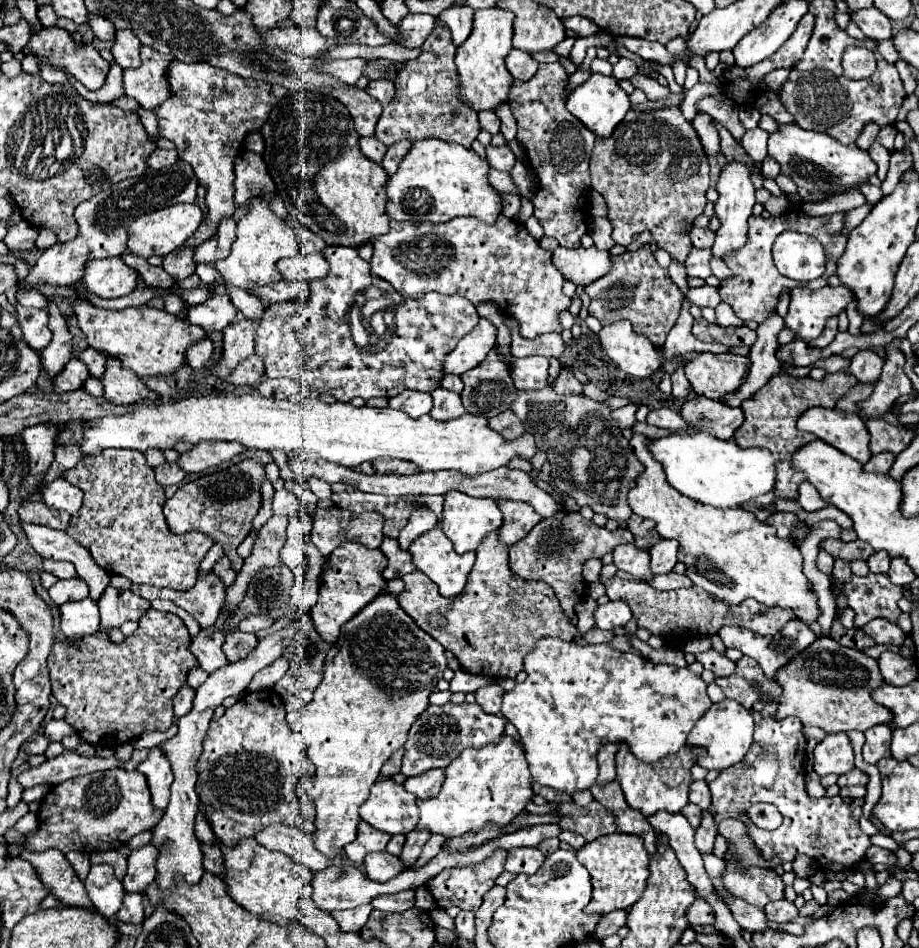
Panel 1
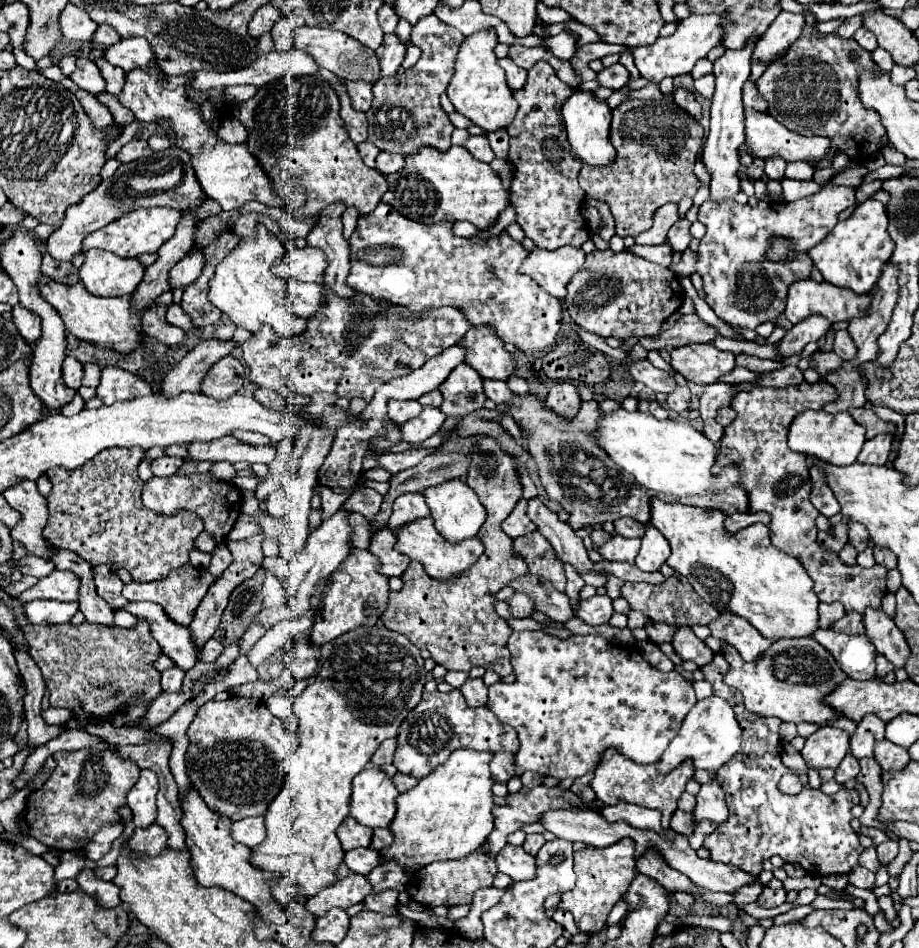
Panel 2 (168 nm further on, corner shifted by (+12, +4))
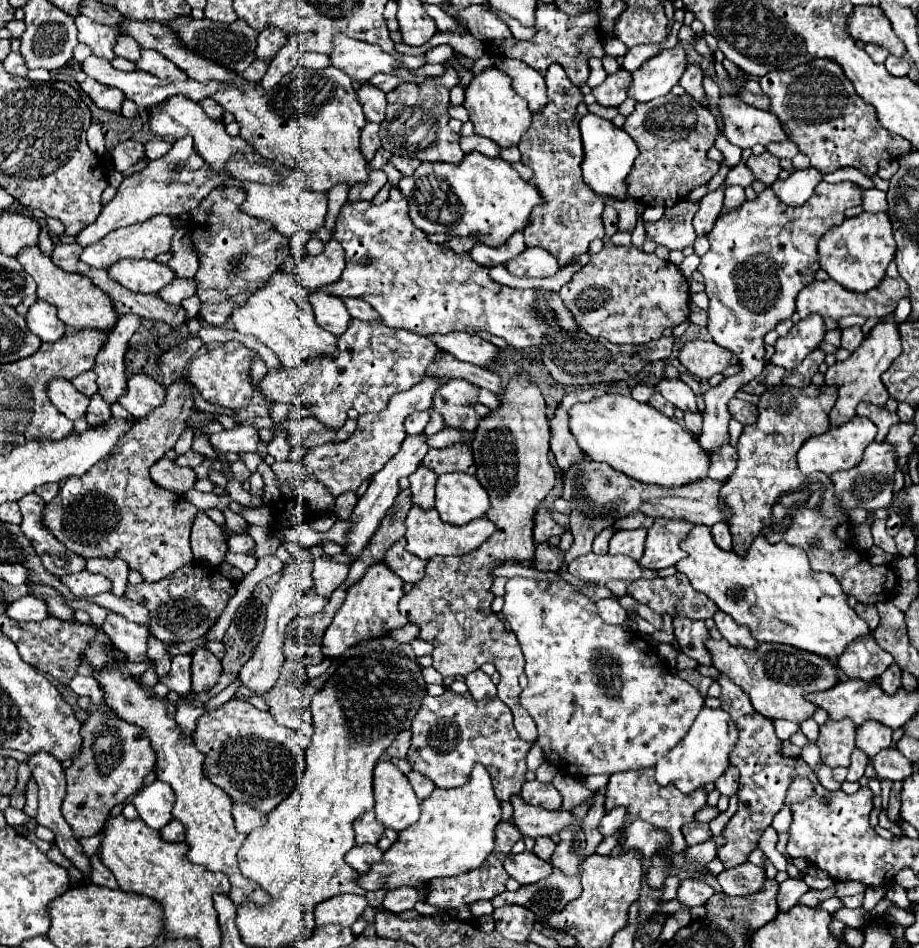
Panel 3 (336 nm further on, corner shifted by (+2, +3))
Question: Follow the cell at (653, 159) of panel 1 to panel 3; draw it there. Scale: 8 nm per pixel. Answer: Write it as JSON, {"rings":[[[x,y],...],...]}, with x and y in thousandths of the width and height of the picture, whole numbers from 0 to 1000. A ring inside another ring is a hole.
{"rings":[[[727,98],[718,104],[712,104],[709,109],[692,111],[690,119],[681,123],[679,138],[692,149],[696,157],[696,164],[690,170],[688,182],[683,185],[683,206],[703,218],[712,218],[712,216],[731,218],[738,212],[742,212],[755,197],[770,193],[781,182],[781,172],[770,168],[770,157],[777,153],[783,140],[779,123],[749,98],[740,102]]]}

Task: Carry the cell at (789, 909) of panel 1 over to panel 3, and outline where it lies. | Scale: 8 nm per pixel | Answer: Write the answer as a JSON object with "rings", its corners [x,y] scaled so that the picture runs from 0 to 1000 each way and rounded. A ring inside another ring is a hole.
{"rings":[[[873,925],[868,927],[855,927],[853,931],[849,931],[849,942],[847,942],[847,959],[849,961],[857,961],[860,957],[864,957],[868,953],[868,948],[879,940],[879,934],[873,929]]]}

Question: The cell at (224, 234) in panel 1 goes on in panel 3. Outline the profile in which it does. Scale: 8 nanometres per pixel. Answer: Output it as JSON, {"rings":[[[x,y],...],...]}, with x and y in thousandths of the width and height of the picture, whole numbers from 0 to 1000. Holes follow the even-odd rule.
{"rings":[[[192,294],[192,299],[185,299],[185,301],[178,303],[178,307],[174,307],[172,311],[174,311],[181,320],[185,320],[185,322],[196,322],[198,315],[202,315],[202,313],[207,313],[207,311],[213,309],[211,305],[213,305],[211,294]]]}

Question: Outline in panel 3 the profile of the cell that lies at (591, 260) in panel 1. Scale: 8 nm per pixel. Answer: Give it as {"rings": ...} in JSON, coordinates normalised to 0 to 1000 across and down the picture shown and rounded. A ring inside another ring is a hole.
{"rings":[[[575,261],[566,271],[555,273],[548,277],[557,290],[572,290],[572,292],[601,292],[612,282],[588,261]]]}

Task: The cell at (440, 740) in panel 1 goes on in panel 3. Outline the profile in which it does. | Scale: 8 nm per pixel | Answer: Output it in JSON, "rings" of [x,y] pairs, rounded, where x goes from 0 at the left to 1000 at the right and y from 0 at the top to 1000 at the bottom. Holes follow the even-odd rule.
{"rings":[[[485,727],[479,735],[468,735],[464,733],[459,737],[459,744],[448,758],[448,786],[442,796],[444,805],[448,807],[450,813],[468,820],[474,830],[503,830],[505,826],[511,824],[514,809],[518,805],[524,805],[535,820],[535,828],[540,834],[542,845],[555,845],[557,839],[564,839],[568,828],[572,826],[572,794],[579,786],[575,782],[568,782],[557,765],[557,752],[553,746],[542,737],[524,737],[516,739],[511,731],[498,733],[492,727]]]}

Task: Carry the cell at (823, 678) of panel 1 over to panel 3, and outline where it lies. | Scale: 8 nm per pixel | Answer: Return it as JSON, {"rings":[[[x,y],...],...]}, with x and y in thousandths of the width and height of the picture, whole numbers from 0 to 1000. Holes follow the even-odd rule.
{"rings":[[[768,674],[766,680],[775,691],[775,704],[794,714],[816,735],[820,750],[836,758],[857,758],[866,763],[881,758],[888,744],[877,742],[875,733],[884,729],[899,729],[912,718],[912,704],[905,704],[901,695],[892,695],[892,691],[879,691],[877,687],[866,687],[857,680],[827,678],[823,685],[812,685],[799,682],[790,674]]]}

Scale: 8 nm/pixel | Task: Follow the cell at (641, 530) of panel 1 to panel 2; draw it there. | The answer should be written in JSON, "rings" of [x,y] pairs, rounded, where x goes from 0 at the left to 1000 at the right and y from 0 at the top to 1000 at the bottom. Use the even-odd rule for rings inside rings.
{"rings":[[[675,546],[668,551],[670,563],[679,568],[699,568],[703,563],[703,553],[690,549],[690,546]]]}

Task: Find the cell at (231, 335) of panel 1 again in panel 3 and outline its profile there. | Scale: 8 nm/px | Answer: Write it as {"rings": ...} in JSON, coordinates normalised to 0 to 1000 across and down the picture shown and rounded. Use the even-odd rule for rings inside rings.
{"rings":[[[185,404],[181,423],[157,442],[148,442],[146,450],[131,461],[126,472],[104,488],[96,501],[87,505],[65,507],[63,522],[50,531],[46,552],[57,564],[67,571],[83,585],[98,588],[128,588],[150,602],[157,613],[168,615],[187,607],[202,594],[209,594],[207,558],[215,535],[200,524],[172,514],[161,495],[202,455],[207,434],[211,429],[207,408],[200,404]]]}

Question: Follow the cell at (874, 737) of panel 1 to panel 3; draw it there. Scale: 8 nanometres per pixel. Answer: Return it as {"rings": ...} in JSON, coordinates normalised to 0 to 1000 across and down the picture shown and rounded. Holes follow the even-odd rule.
{"rings":[[[942,761],[931,769],[931,788],[938,790],[947,801],[971,786],[971,769],[953,761]]]}

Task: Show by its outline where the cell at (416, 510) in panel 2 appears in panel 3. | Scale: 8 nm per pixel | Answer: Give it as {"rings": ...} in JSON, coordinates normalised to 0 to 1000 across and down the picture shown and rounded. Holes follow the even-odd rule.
{"rings":[[[457,491],[444,503],[446,518],[448,518],[448,531],[450,533],[457,533],[461,537],[472,535],[472,512],[474,512],[474,505],[477,505],[477,501],[470,495],[461,493],[461,491]]]}

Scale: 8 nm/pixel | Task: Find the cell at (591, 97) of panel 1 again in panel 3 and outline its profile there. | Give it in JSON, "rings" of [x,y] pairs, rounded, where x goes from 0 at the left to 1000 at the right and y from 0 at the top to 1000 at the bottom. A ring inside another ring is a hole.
{"rings":[[[644,119],[633,123],[631,140],[633,140],[633,151],[635,151],[635,170],[633,170],[635,193],[653,208],[664,208],[664,210],[672,210],[672,212],[683,210],[681,187],[688,178],[690,168],[694,166],[694,155],[692,155],[690,147],[683,140],[679,140],[677,136],[668,134],[664,128],[653,126]]]}

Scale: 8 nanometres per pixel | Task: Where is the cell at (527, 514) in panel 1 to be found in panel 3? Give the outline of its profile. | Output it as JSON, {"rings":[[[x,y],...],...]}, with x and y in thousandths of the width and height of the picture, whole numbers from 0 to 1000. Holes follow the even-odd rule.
{"rings":[[[592,535],[585,537],[583,552],[581,552],[581,571],[583,573],[592,573],[592,571],[596,571],[603,564],[612,564],[614,560],[616,558],[601,547],[601,543],[598,543],[596,537],[592,537]]]}

